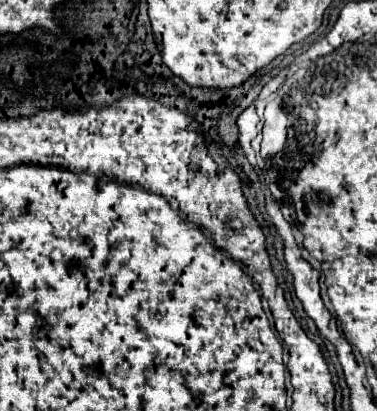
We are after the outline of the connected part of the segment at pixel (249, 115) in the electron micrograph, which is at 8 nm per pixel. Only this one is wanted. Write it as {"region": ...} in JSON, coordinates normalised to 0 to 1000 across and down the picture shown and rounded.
{"region":[[[658,258],[637,282],[631,282],[631,311],[637,311],[637,350],[642,360],[668,375],[668,355],[663,345],[679,336],[679,307],[684,307],[690,287],[679,277],[679,258]]]}

